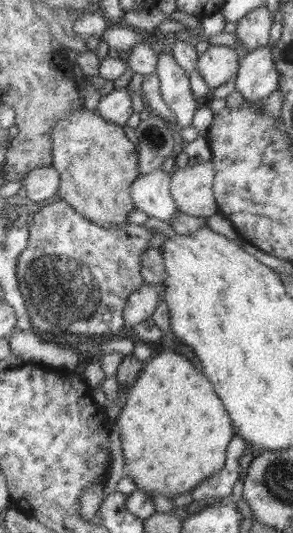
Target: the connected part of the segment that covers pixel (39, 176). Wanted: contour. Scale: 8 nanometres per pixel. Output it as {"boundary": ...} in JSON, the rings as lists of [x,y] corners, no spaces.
{"boundary":[[[46,166],[30,170],[21,182],[25,185],[28,199],[35,203],[43,203],[56,195],[60,178],[53,166]]]}

